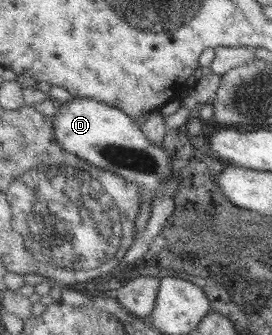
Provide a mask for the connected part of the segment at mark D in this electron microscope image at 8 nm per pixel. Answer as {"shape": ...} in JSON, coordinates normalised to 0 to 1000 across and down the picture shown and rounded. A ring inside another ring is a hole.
{"shape":[[[268,290],[250,304],[213,307],[213,337],[191,349],[191,358],[199,358],[199,409],[213,433],[228,436],[235,448],[279,460],[290,472],[353,499],[404,507],[426,522],[449,522],[463,540],[522,558],[529,594],[522,615],[515,615],[515,636],[500,651],[500,696],[493,696],[493,713],[507,713],[507,699],[537,681],[551,654],[566,576],[596,558],[596,546],[610,546],[632,528],[632,487],[625,481],[632,481],[636,466],[603,451],[592,433],[551,424],[537,412],[537,400],[515,388],[515,370],[500,358],[467,346],[430,319],[412,319],[404,310],[375,307],[353,296]]]}

